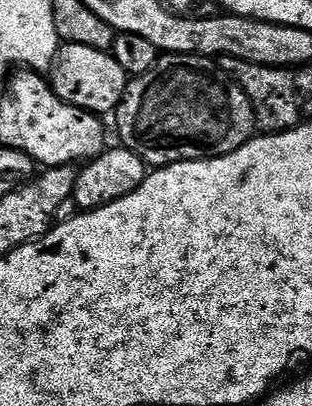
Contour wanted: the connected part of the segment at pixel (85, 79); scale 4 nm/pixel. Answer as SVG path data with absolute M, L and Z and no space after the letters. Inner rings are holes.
M67 42L59 45L58 54L48 74L54 94L68 104L99 116L113 115L126 95L128 76L109 52L96 48L84 48L84 44Z

